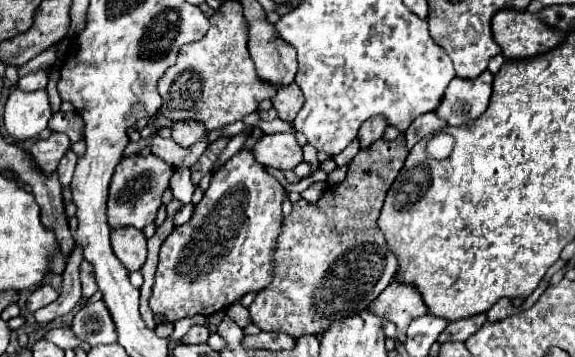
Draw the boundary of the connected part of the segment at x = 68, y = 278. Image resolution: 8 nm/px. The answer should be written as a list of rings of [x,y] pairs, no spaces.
[[[74,247],[72,255],[68,257],[68,263],[66,263],[66,271],[62,273],[62,289],[60,289],[60,297],[50,303],[48,307],[40,309],[38,313],[34,313],[34,319],[36,323],[50,323],[54,321],[56,317],[62,317],[66,313],[70,313],[76,303],[80,301],[82,293],[80,293],[80,279],[78,279],[78,267],[82,263],[82,249],[80,247]]]

